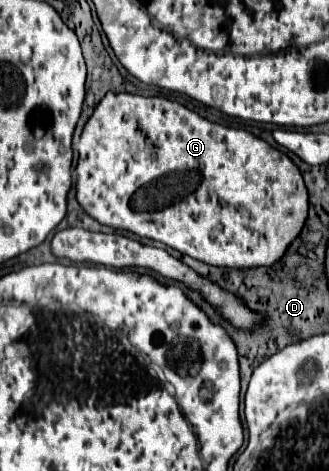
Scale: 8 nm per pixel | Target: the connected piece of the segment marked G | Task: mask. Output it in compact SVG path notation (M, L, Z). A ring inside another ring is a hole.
M107 93L101 103L95 107L95 113L87 121L81 139L79 139L79 161L77 161L77 201L79 205L101 225L109 225L115 229L127 229L139 237L147 237L153 241L159 241L179 253L187 253L203 263L219 265L219 267L271 267L281 255L285 253L287 245L301 233L303 223L307 219L307 189L303 183L303 177L299 169L293 165L293 161L281 153L279 149L271 147L263 139L257 139L255 135L223 127L219 123L211 123L197 113L189 111L185 105L177 101L169 101L163 97L141 97L141 95L129 95L129 93Z

